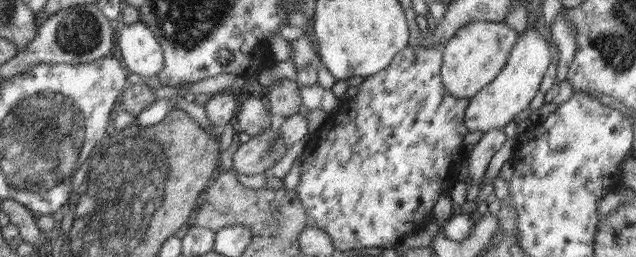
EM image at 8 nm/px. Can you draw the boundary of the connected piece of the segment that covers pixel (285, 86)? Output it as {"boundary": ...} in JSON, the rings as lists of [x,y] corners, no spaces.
{"boundary":[[[279,81],[270,85],[270,94],[266,97],[271,106],[271,116],[278,121],[290,118],[300,112],[303,104],[300,85],[296,81]]]}

